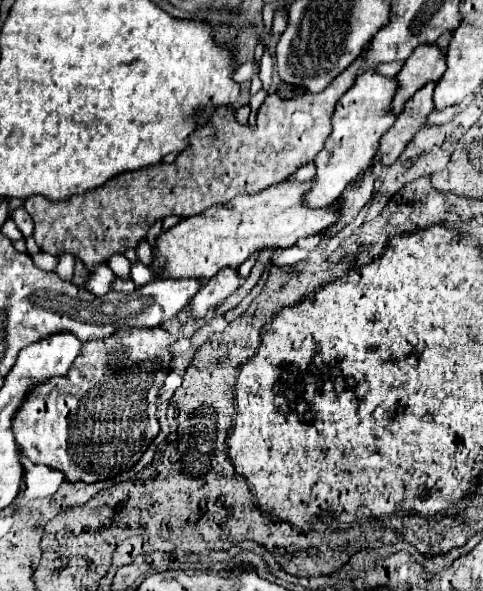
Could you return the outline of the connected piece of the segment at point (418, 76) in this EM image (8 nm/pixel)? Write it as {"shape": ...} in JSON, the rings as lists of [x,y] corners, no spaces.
{"shape":[[[434,44],[418,46],[412,56],[404,62],[402,70],[396,74],[396,94],[390,106],[390,114],[396,114],[404,108],[406,100],[410,100],[420,88],[430,82],[438,82],[446,70],[444,54]]]}

